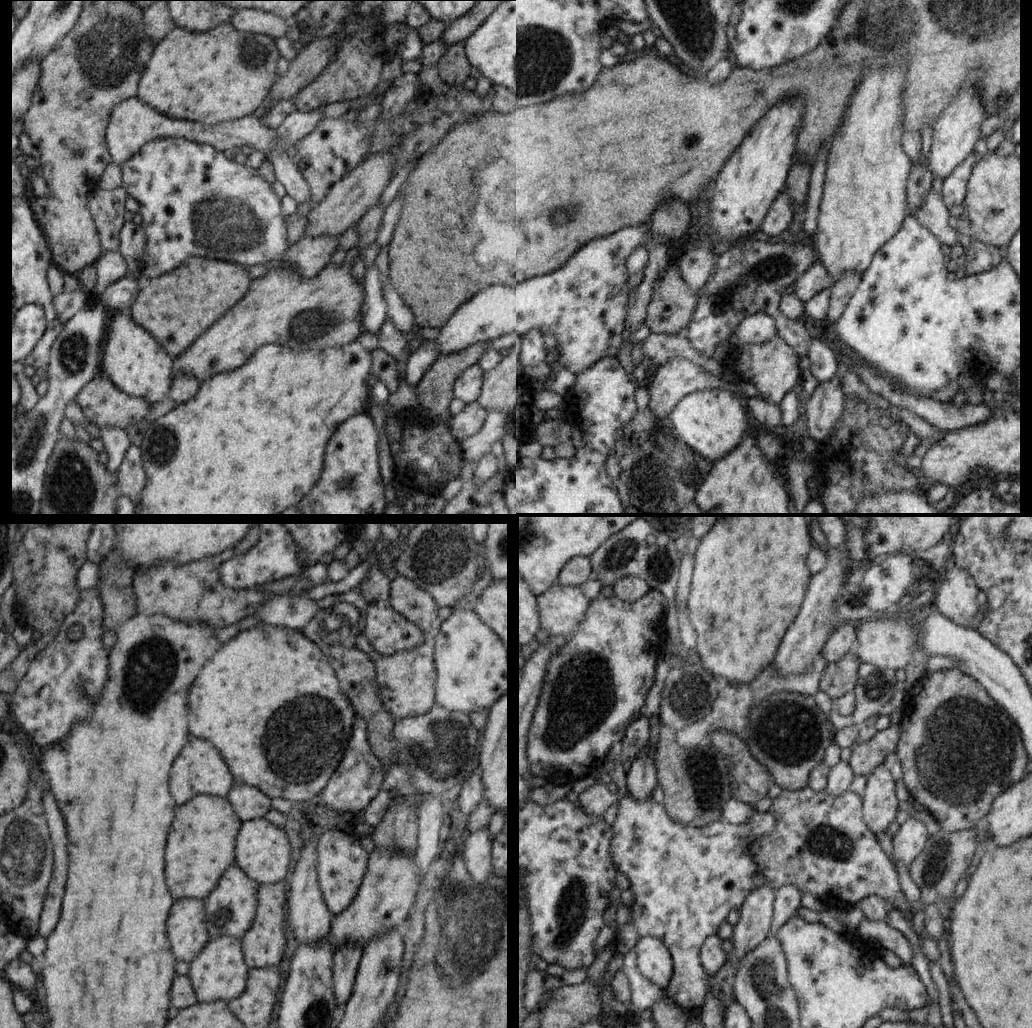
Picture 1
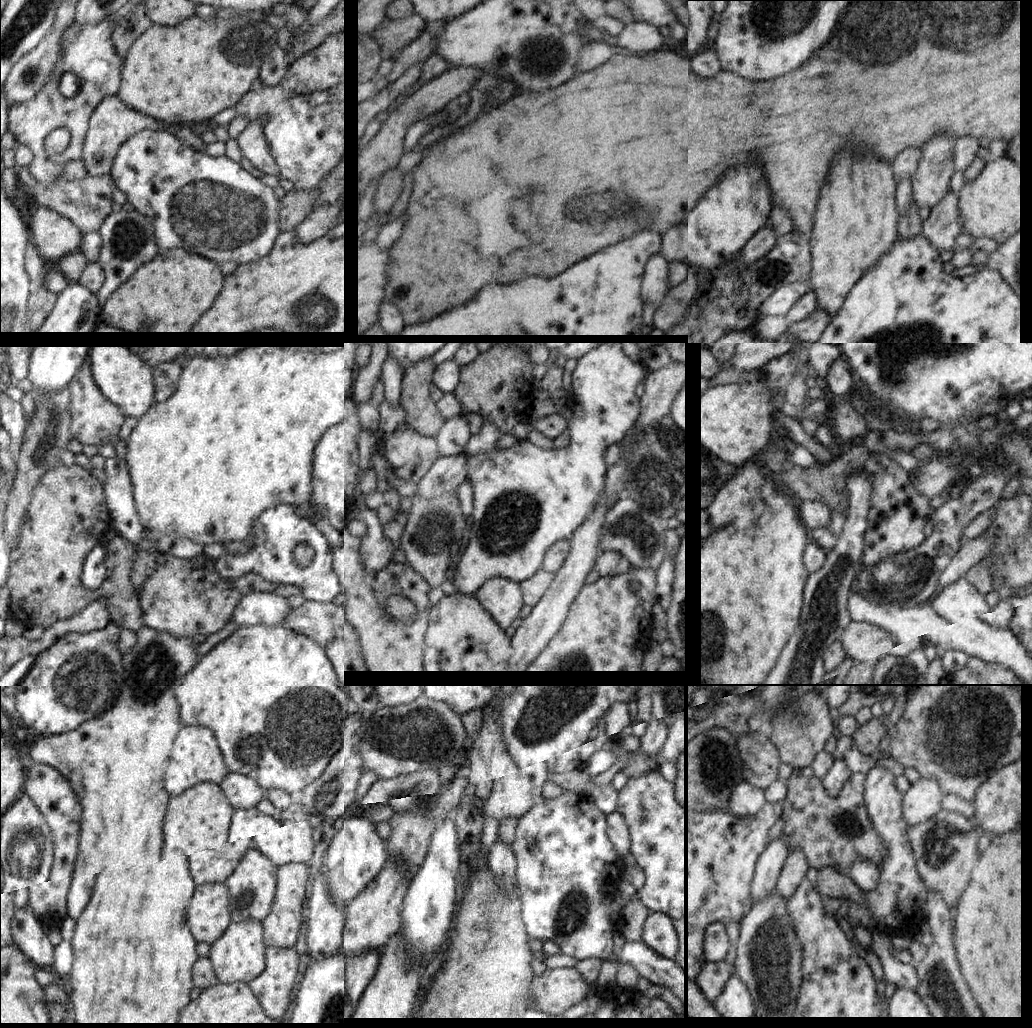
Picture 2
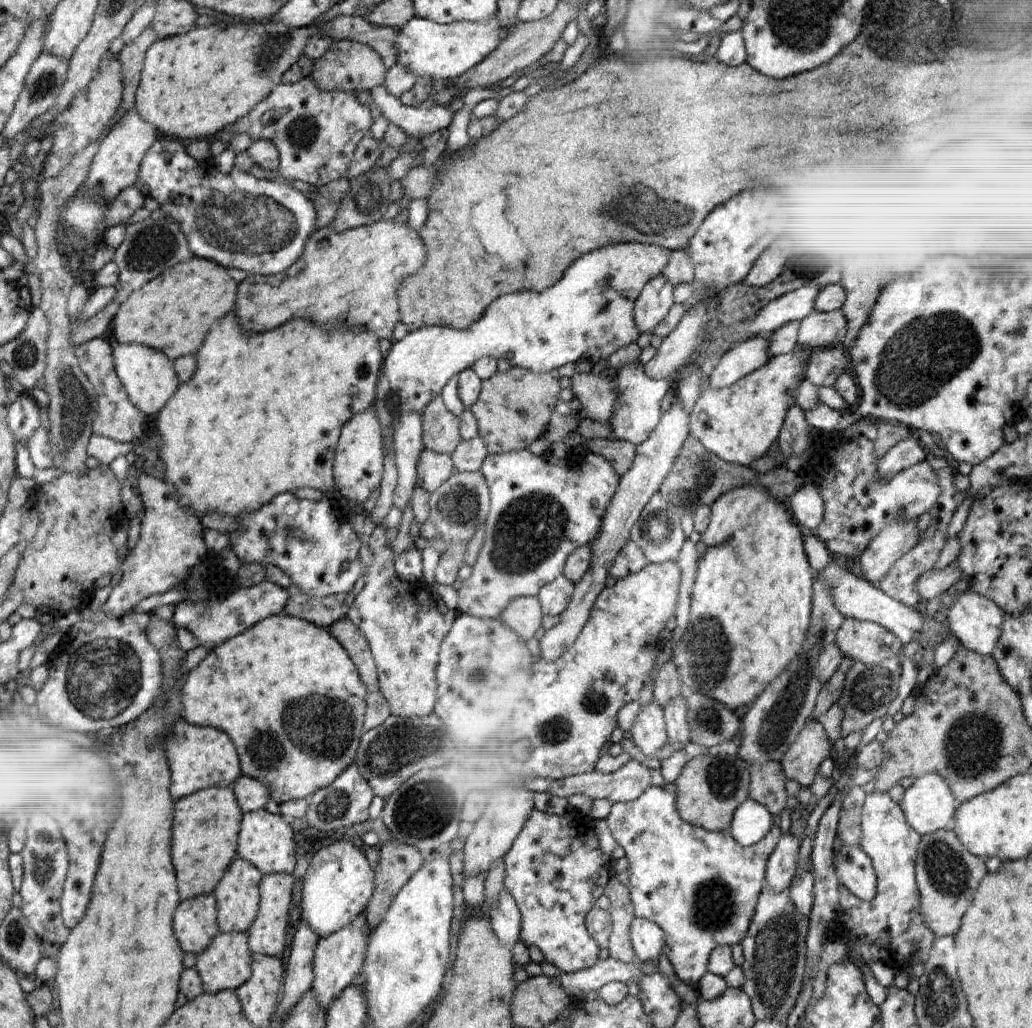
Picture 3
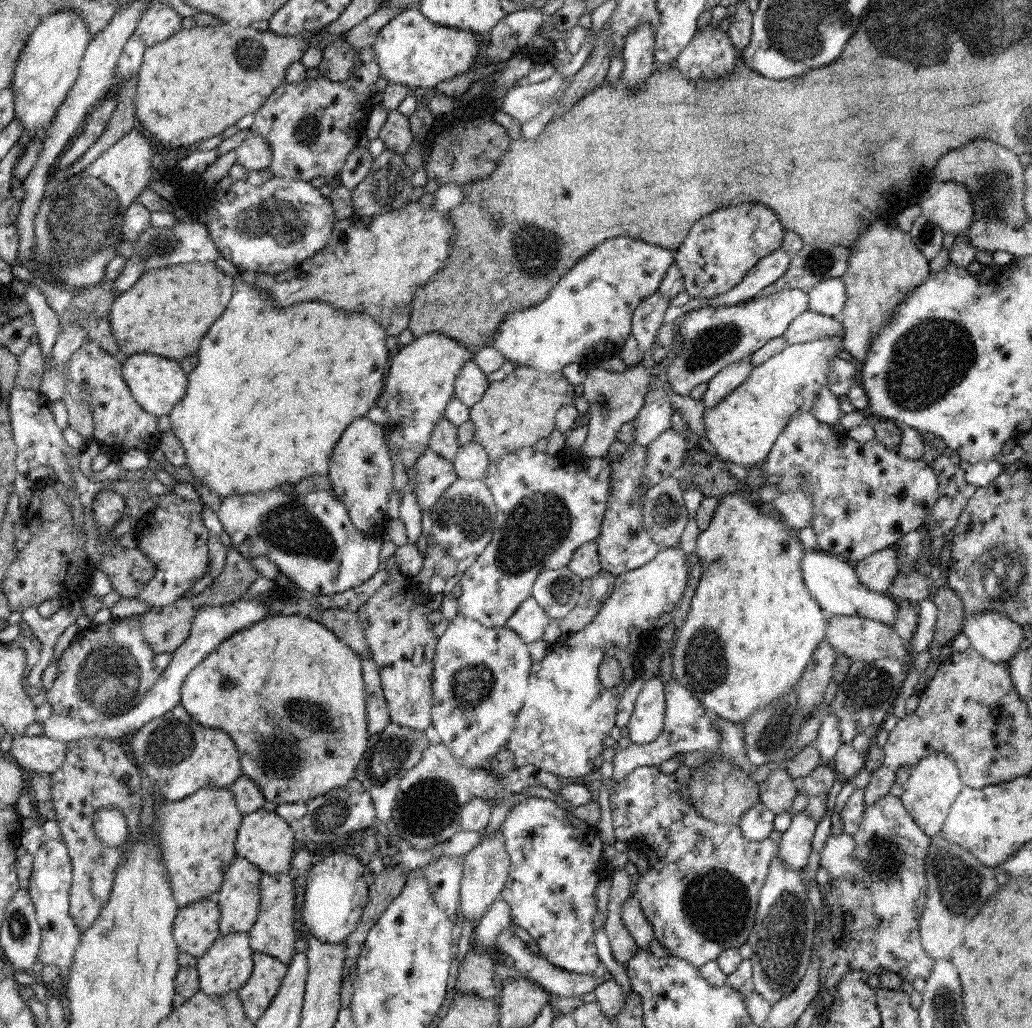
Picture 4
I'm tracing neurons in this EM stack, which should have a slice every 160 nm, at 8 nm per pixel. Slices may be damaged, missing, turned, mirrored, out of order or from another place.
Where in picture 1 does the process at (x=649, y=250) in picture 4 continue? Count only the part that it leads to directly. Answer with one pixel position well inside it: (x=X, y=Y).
(x=584, y=304)

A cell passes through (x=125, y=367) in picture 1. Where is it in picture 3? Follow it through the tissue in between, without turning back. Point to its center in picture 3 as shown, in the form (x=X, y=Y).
(x=150, y=377)

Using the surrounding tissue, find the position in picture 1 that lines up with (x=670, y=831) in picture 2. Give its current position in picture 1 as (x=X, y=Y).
(x=663, y=849)

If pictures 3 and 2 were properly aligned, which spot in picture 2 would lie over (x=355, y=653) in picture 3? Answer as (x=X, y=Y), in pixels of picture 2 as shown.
(x=342, y=661)

